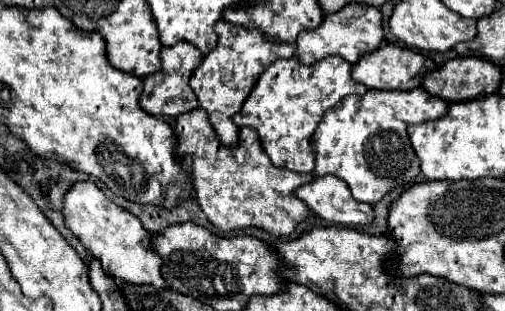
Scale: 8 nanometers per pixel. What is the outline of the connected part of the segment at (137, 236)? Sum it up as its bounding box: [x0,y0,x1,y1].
[63,181,167,289]

